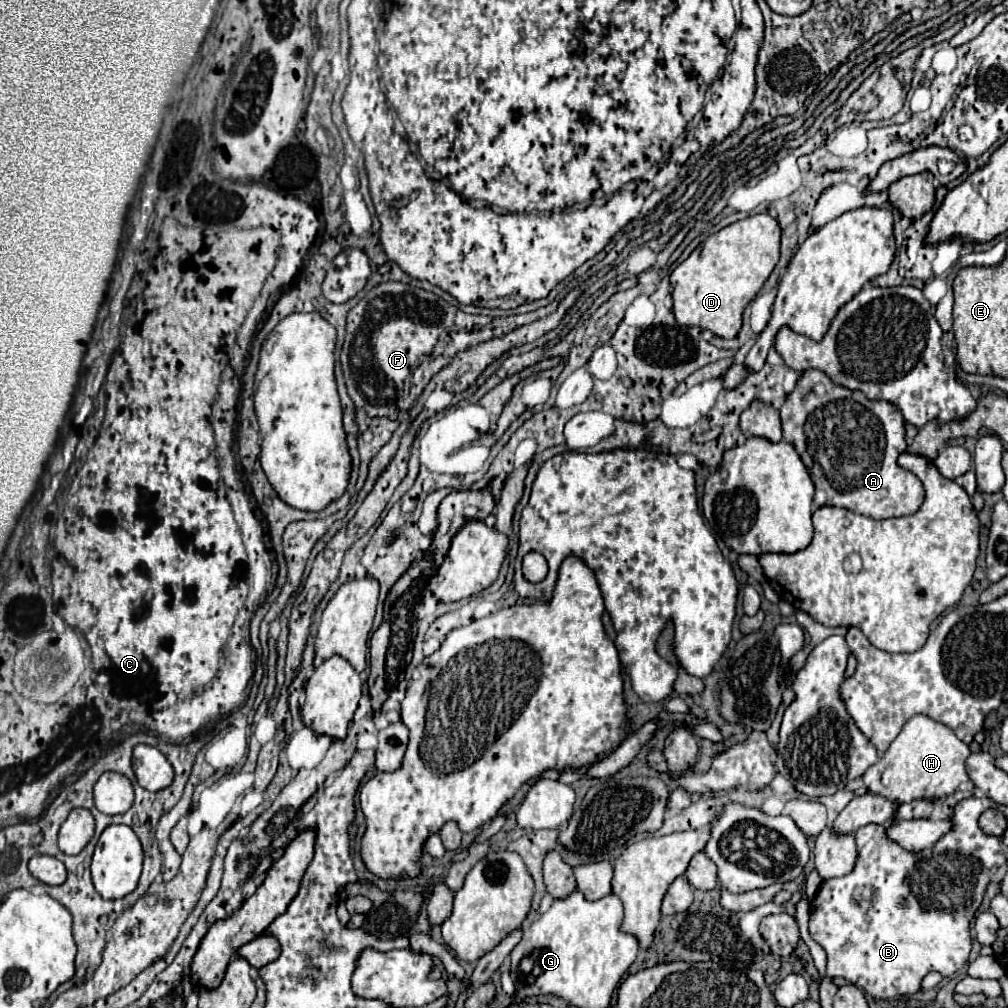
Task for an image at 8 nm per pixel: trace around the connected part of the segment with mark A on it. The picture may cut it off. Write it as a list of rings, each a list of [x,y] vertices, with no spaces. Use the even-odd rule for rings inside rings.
[[[810,368],[786,398],[780,416],[784,440],[796,448],[814,482],[816,506],[838,506],[874,520],[910,516],[922,506],[922,482],[896,464],[906,440],[902,414],[890,402],[868,400],[862,392],[850,392]],[[816,384],[826,388],[822,396],[814,394]]]

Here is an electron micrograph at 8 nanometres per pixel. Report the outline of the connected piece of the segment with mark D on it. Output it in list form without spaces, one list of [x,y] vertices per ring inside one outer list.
[[[770,214],[738,220],[708,236],[672,274],[674,316],[682,326],[700,326],[720,338],[734,338],[742,328],[742,312],[768,280],[780,256],[780,226]]]

